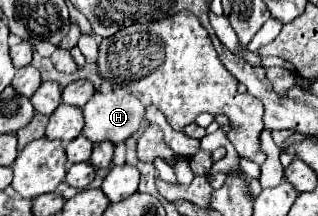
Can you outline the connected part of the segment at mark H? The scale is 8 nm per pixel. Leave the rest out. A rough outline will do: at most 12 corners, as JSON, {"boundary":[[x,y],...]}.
{"boundary":[[97,91],[83,107],[89,141],[123,143],[145,121],[129,91]]}

